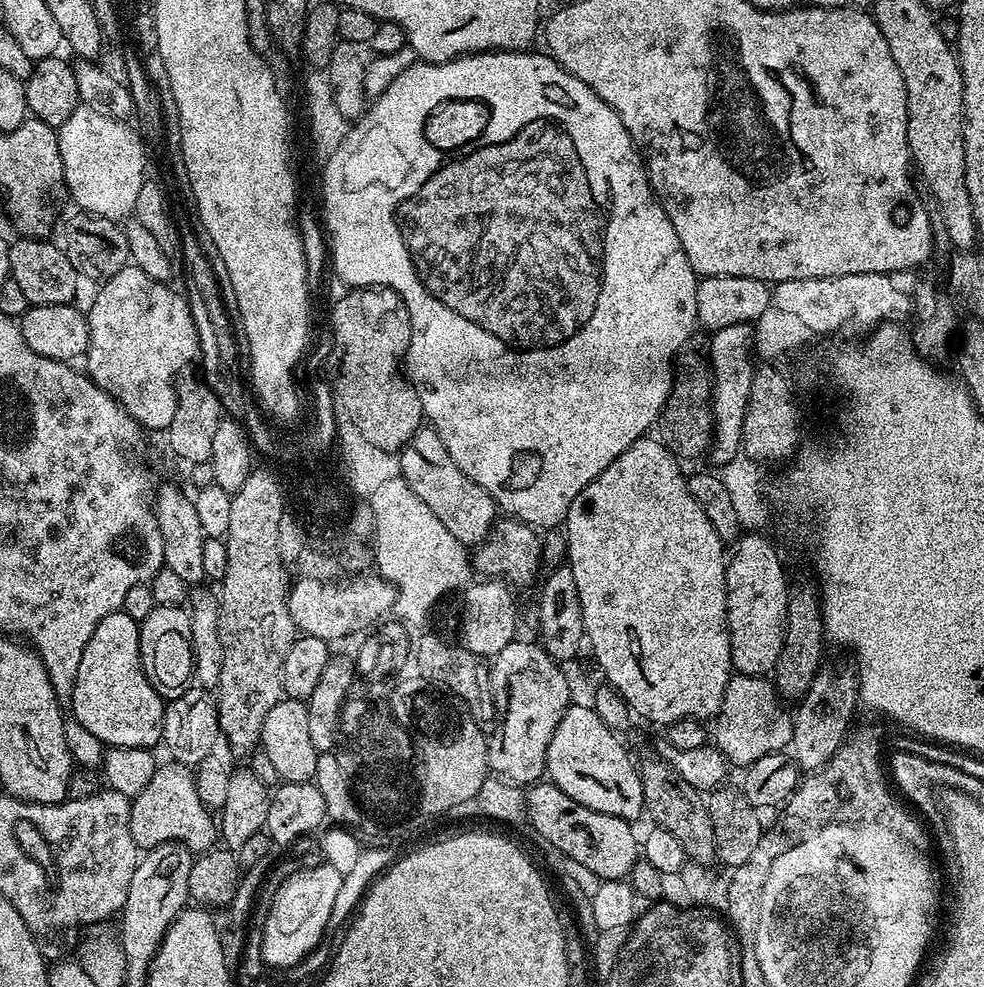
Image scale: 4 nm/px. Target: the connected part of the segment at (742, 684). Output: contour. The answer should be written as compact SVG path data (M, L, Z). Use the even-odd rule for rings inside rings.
M733 674L726 686L726 694L722 694L722 706L714 717L714 747L722 753L729 765L747 766L758 762L758 758L766 758L766 754L785 751L792 743L793 713L786 709L785 701L776 690L775 683L763 676L741 676Z

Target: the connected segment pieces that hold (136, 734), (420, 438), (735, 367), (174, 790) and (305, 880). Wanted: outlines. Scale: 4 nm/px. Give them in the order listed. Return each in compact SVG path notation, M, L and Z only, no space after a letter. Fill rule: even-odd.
M123 610L106 614L90 634L78 678L74 682L71 715L108 748L155 749L163 741L165 697L156 693L140 664L140 625Z
M421 427L412 441L399 453L398 459L399 475L409 484L410 490L430 506L458 542L465 546L479 546L487 538L492 525L498 519L496 499L485 488L478 486L478 482L458 470L454 458L450 458L450 450L446 450L435 428Z
M735 324L711 333L706 351L712 366L712 418L714 435L710 445L710 457L716 466L731 462L740 453L743 418L746 415L747 398L754 369L753 325Z
M175 762L161 763L142 794L131 797L130 834L141 849L159 844L185 844L193 854L209 851L218 840L218 824L198 794L193 769Z
M318 862L314 867L304 867L288 876L272 899L263 940L259 944L261 961L270 966L288 968L308 958L317 936L329 929L330 914L342 882L340 871L325 862Z

